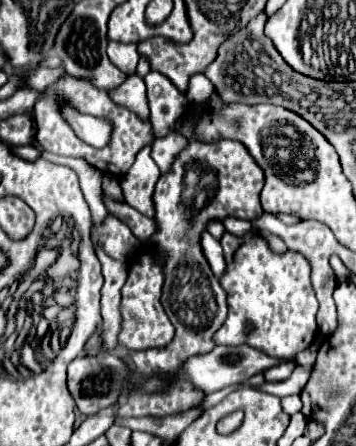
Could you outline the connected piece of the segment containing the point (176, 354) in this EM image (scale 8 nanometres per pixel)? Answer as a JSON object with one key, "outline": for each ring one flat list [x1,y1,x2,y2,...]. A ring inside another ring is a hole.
{"outline":[[221,139,217,143,189,141,189,145,177,155,177,161,173,161,173,169,159,177,153,193,159,231,151,237,149,243,155,251,167,255,167,279,163,285,161,301,169,319,175,325,175,341,169,343,165,349,137,351,131,355,131,359,137,367,137,379,149,373,163,373,165,379,175,383,169,387,167,393,157,395,141,393,141,389,131,391,129,401,119,407,119,417,163,417,201,403,203,393,193,389,183,375,177,375,177,367,183,363,185,357,195,353,207,353,215,347,211,337,227,317,227,295,219,285,215,273,209,269,209,263,205,261,199,241,195,241,195,237,203,233,205,223,209,219,223,219,227,215,233,215,249,221,251,217,259,217,263,213,259,203,263,183,265,177,261,167,249,155,243,143,231,139]]}

